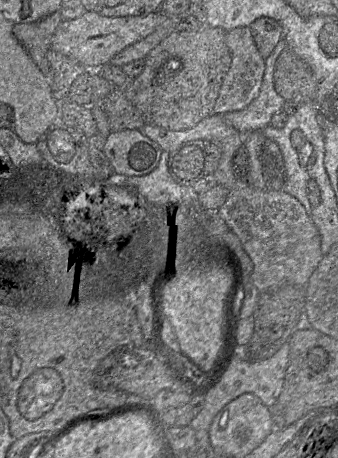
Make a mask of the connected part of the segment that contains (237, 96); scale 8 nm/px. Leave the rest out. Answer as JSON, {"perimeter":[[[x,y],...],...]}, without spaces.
{"perimeter":[[[242,26],[225,31],[225,42],[231,54],[231,64],[215,102],[216,114],[225,114],[247,107],[258,96],[265,71],[265,59],[256,46],[250,27]]]}

